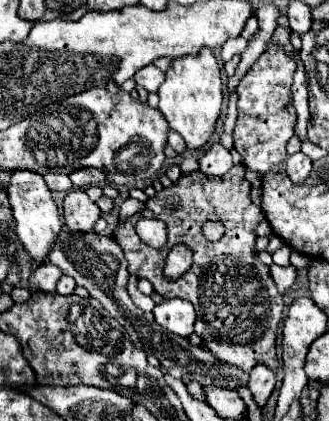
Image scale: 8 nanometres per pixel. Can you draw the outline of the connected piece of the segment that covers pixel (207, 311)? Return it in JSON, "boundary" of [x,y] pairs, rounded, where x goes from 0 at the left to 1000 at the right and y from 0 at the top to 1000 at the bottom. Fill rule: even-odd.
{"boundary":[[[739,392],[702,397],[702,406],[678,420],[629,420],[611,406],[556,416],[520,449],[495,449],[459,468],[435,506],[410,506],[392,520],[356,530],[343,563],[374,587],[392,620],[392,648],[404,658],[453,663],[465,686],[495,710],[544,705],[574,710],[593,724],[593,791],[666,857],[720,867],[739,881],[763,881],[781,862],[799,862],[836,881],[848,867],[836,810],[842,777],[860,753],[860,710],[818,653],[818,634],[799,629],[781,610],[775,544],[805,520],[805,506],[793,492],[769,487],[757,454],[763,439],[745,425]],[[435,515],[508,530],[514,558],[502,587],[465,591],[422,568],[410,534]],[[629,525],[672,525],[684,534],[684,558],[666,572],[635,572],[611,553]],[[538,577],[556,577],[587,596],[587,634],[550,663],[514,672],[495,663],[495,653],[483,653],[483,639],[495,634],[514,591]],[[842,701],[848,720],[836,715]],[[781,781],[793,781],[793,796],[775,791]],[[745,786],[763,786],[763,810],[739,805],[739,796],[751,796]]]}

